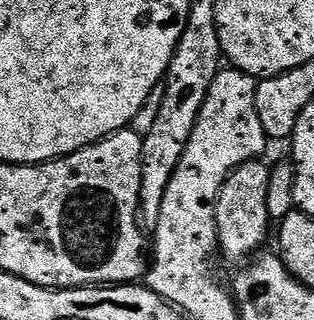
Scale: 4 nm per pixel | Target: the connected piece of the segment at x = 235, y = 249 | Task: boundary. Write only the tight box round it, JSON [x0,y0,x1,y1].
[215,160,271,263]

